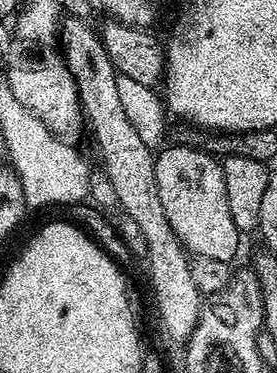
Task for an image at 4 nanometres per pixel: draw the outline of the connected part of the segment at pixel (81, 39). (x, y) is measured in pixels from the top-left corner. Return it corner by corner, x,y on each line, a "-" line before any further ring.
62,18
59,32
59,47
63,52
73,80
77,83
77,92
81,98
81,109
87,125
93,129
93,137
101,146
100,166
107,173
111,185
115,185
115,197
120,210
134,219
147,241
147,253
144,258
149,262
149,283
153,286
153,299
157,302
157,315
165,326
165,331
173,339
188,340
197,327
203,297
195,289
191,277
191,259
167,221
163,213
163,201
159,201
159,189
155,185
155,151
143,145
135,125
127,118
127,109
123,109
123,100
119,98
117,70
107,57
100,34
93,31
81,19

